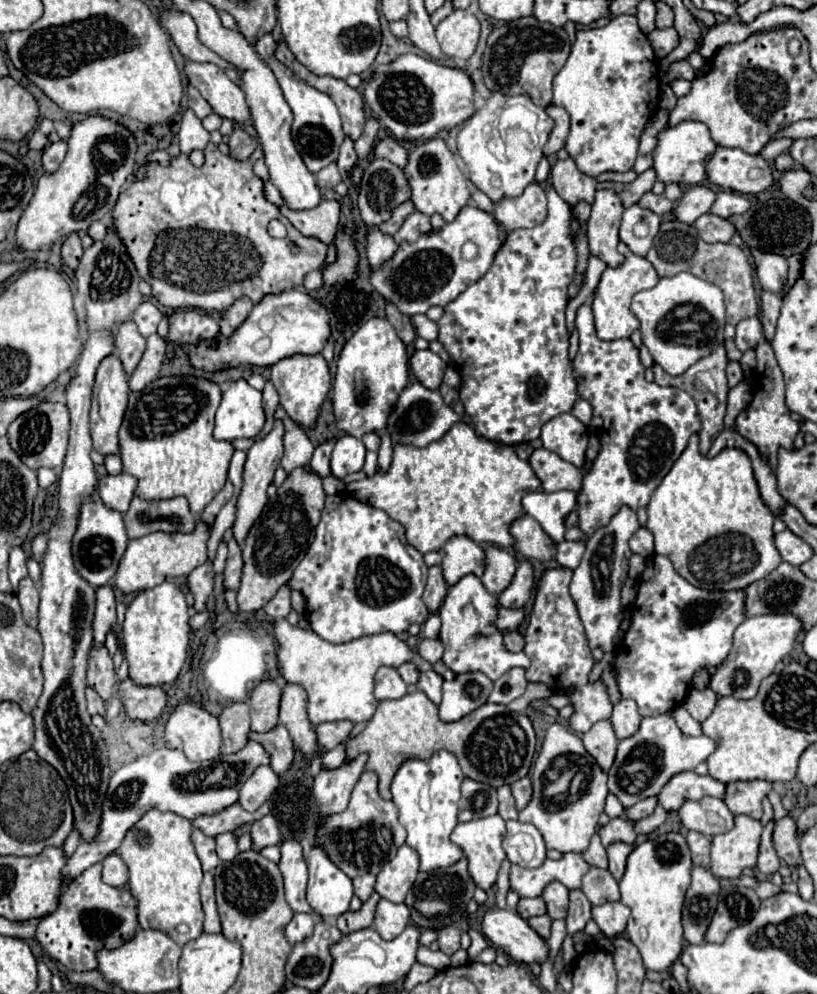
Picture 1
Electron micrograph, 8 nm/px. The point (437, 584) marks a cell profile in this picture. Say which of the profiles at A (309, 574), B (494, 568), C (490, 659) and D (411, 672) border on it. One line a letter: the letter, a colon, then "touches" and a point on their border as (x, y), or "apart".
A: touches (423, 591)
B: apart
C: touches (443, 599)
D: apart

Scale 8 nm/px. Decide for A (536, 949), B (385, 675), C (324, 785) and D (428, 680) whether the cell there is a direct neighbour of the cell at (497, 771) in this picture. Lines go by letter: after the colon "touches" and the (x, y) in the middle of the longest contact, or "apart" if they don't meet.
A: apart
B: touches (395, 698)
C: touches (357, 755)
D: touches (426, 695)

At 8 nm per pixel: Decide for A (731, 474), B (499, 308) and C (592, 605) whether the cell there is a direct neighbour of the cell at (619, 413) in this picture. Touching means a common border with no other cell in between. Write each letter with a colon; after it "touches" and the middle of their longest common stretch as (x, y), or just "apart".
A: touches (670, 468)
B: touches (577, 376)
C: touches (611, 519)

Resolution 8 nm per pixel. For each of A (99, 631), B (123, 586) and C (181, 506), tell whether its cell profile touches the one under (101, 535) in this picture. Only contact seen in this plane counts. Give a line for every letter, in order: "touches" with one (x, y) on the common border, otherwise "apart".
A: touches (104, 584)
B: touches (120, 561)
C: touches (124, 527)

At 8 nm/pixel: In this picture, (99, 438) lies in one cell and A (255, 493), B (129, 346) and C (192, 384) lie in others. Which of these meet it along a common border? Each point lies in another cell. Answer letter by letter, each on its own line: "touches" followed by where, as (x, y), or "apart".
A: apart
B: touches (121, 364)
C: touches (121, 421)

